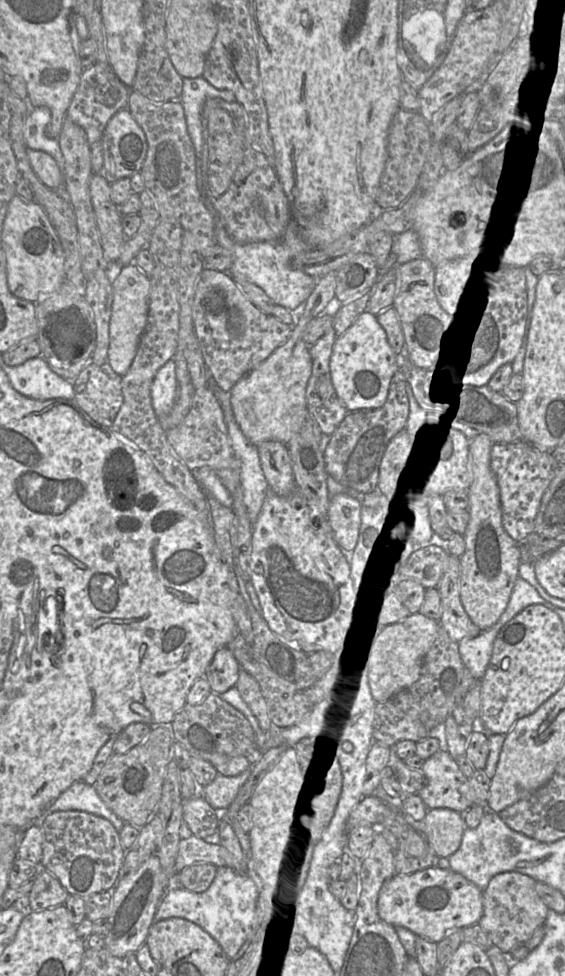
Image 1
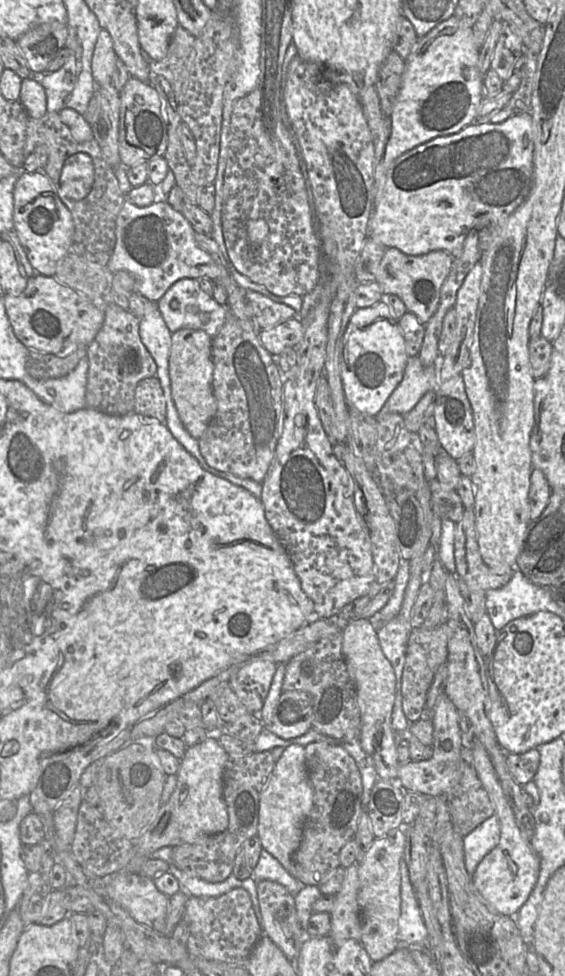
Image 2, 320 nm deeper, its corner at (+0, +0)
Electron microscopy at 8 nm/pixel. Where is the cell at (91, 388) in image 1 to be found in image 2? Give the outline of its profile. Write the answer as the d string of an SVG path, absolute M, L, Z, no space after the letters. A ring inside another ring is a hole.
M157 377L145 378L138 383L133 413L165 421L166 400Z

